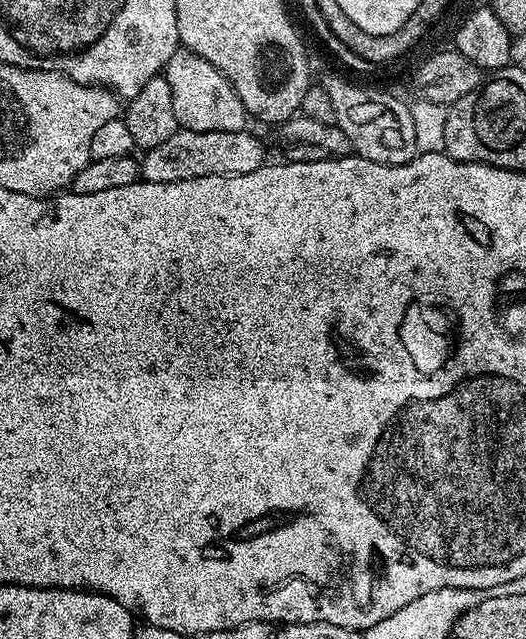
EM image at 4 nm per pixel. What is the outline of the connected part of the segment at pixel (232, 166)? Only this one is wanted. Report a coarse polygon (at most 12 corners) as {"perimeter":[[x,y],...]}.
{"perimeter":[[178,129],[144,151],[147,182],[255,172],[249,132]]}

